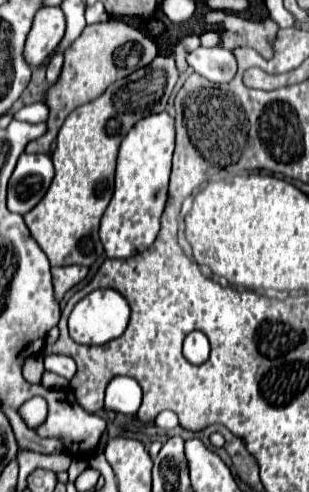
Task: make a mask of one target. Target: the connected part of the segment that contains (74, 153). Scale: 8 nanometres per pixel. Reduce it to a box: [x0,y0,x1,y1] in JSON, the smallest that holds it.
[24,55,178,267]

